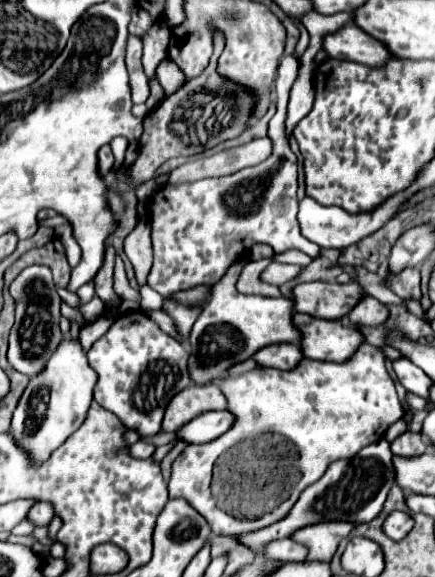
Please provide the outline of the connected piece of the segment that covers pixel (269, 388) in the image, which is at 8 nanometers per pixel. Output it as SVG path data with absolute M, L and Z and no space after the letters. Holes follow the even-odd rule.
M361 344L353 358L341 364L303 358L293 370L253 368L241 376L217 378L213 384L225 394L225 410L233 414L235 426L231 426L217 440L207 444L189 444L183 450L183 454L173 462L169 498L189 500L189 504L209 522L211 530L223 536L253 532L285 518L299 494L317 482L331 462L339 458L351 458L367 444L381 440L387 428L405 414L397 398L395 384L385 368L385 356L371 344ZM299 422L303 422L301 428L297 426Z

